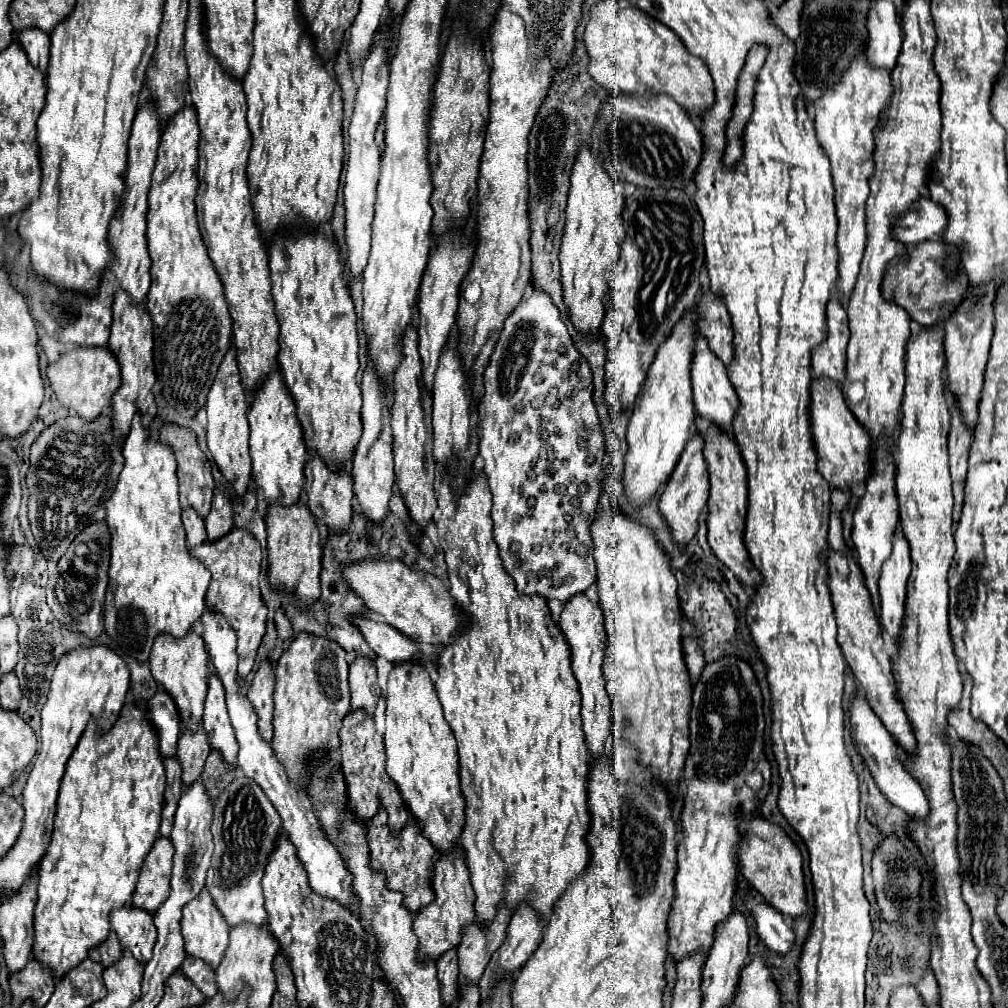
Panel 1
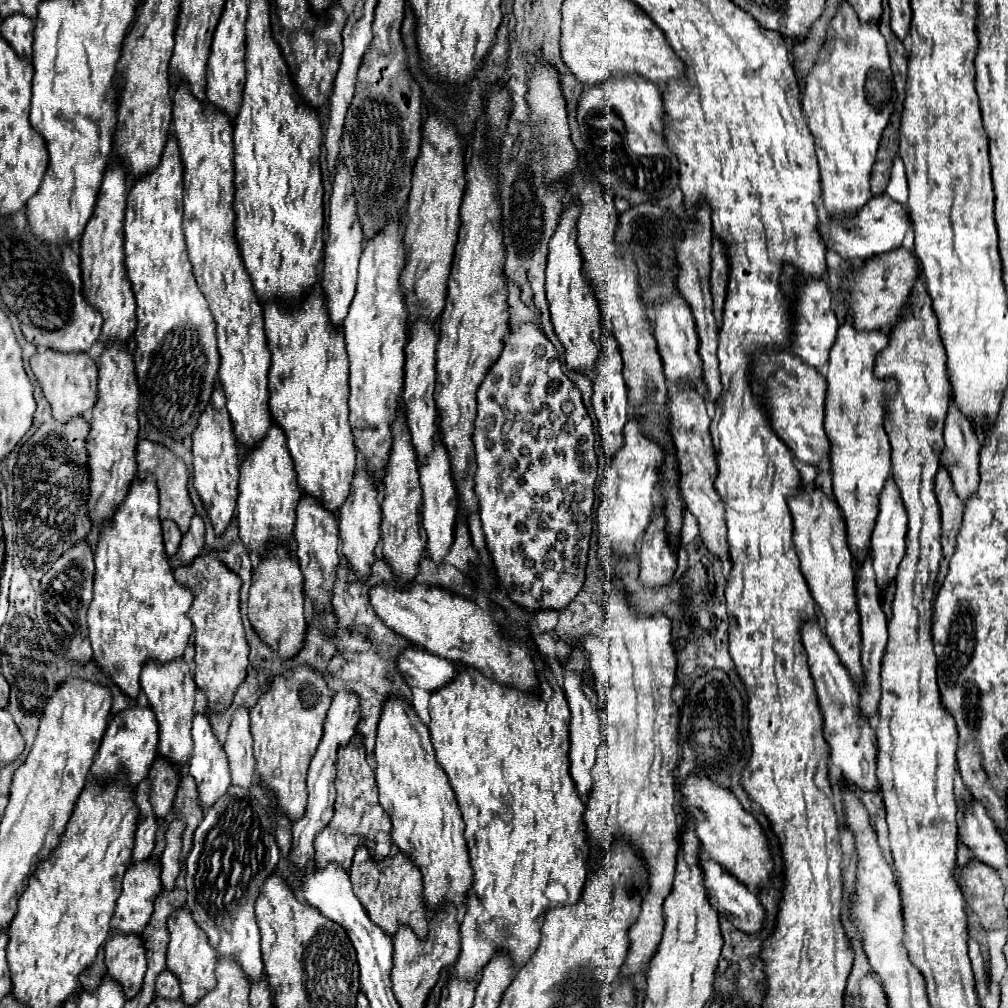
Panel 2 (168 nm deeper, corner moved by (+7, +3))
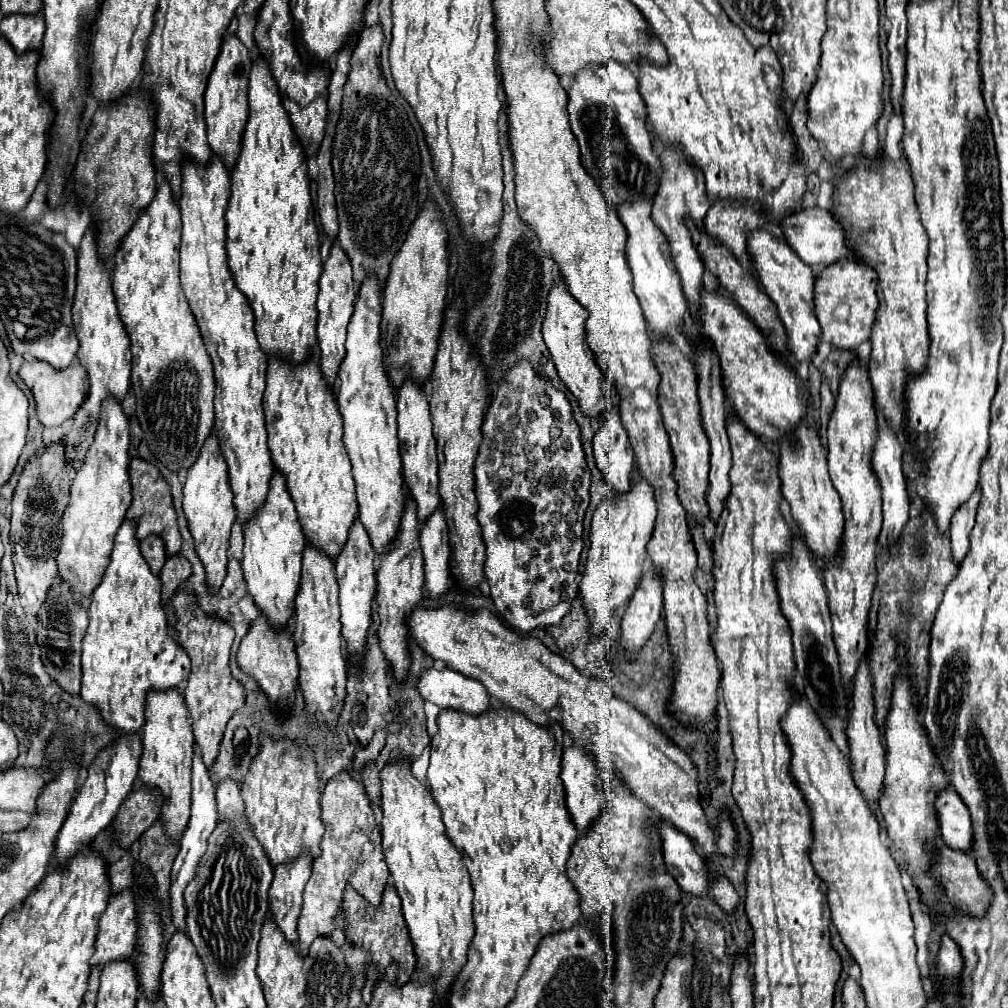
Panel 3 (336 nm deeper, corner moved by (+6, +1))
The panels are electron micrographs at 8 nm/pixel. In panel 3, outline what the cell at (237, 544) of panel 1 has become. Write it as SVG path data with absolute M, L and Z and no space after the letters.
M179 590L171 602L177 614L175 640L191 660L191 674L183 698L193 718L195 744L201 752L205 766L211 768L219 754L219 744L227 722L245 704L243 686L231 678L231 670L229 670L229 648L233 644L235 632L225 622L211 622L211 618L205 618L205 614L197 610L197 602L193 602L193 594L185 594L183 590Z

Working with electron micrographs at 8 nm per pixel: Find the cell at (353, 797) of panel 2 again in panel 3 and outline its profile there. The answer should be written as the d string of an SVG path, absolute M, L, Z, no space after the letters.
M349 774L335 776L321 794L321 822L325 824L325 834L321 838L321 856L313 864L311 878L303 892L303 910L297 922L299 952L307 956L309 946L315 938L329 938L335 930L337 908L341 906L343 890L351 884L371 906L381 904L381 894L385 890L389 870L383 860L381 834L375 824L375 812L365 798L365 790L349 778Z

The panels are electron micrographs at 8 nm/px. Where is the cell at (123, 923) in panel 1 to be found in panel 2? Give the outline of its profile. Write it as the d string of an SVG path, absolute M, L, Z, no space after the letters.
M114 930L104 950L108 966L106 974L120 980L126 998L136 996L146 972L146 950L142 938L138 934L122 934Z

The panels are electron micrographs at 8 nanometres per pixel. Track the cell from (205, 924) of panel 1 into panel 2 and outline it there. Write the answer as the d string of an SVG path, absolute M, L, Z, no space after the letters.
M186 906L178 908L178 912L172 912L172 916L168 918L168 932L170 932L168 970L176 972L176 976L180 976L182 1000L192 1006L192 1004L196 1004L196 1000L200 1000L200 996L204 996L204 992L208 992L216 986L214 970L216 970L218 956L216 956L216 950L212 948L206 932L196 924L196 920L192 918L192 912Z

